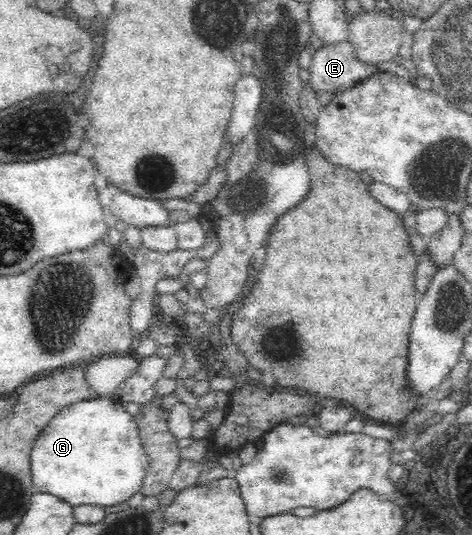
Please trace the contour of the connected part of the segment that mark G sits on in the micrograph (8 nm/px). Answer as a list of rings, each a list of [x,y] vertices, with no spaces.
[[[97,397],[67,405],[53,415],[32,447],[30,465],[36,491],[55,495],[73,507],[95,504],[106,508],[123,503],[140,491],[149,458],[139,438],[139,427],[125,405],[113,397]]]

